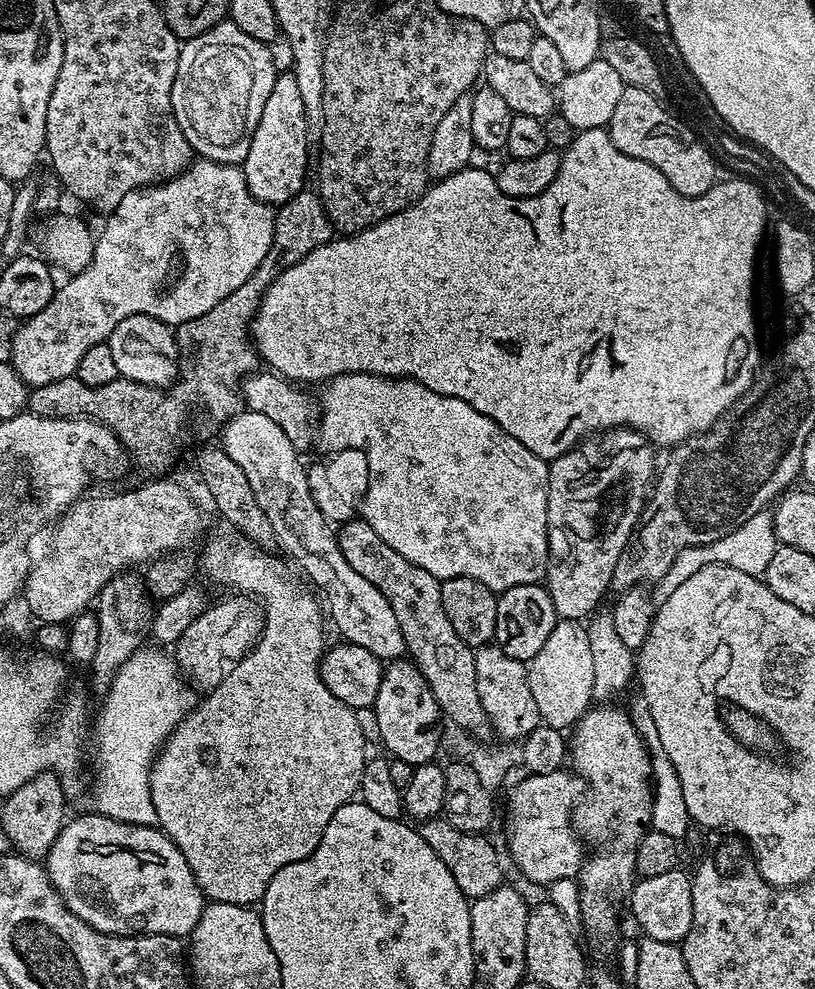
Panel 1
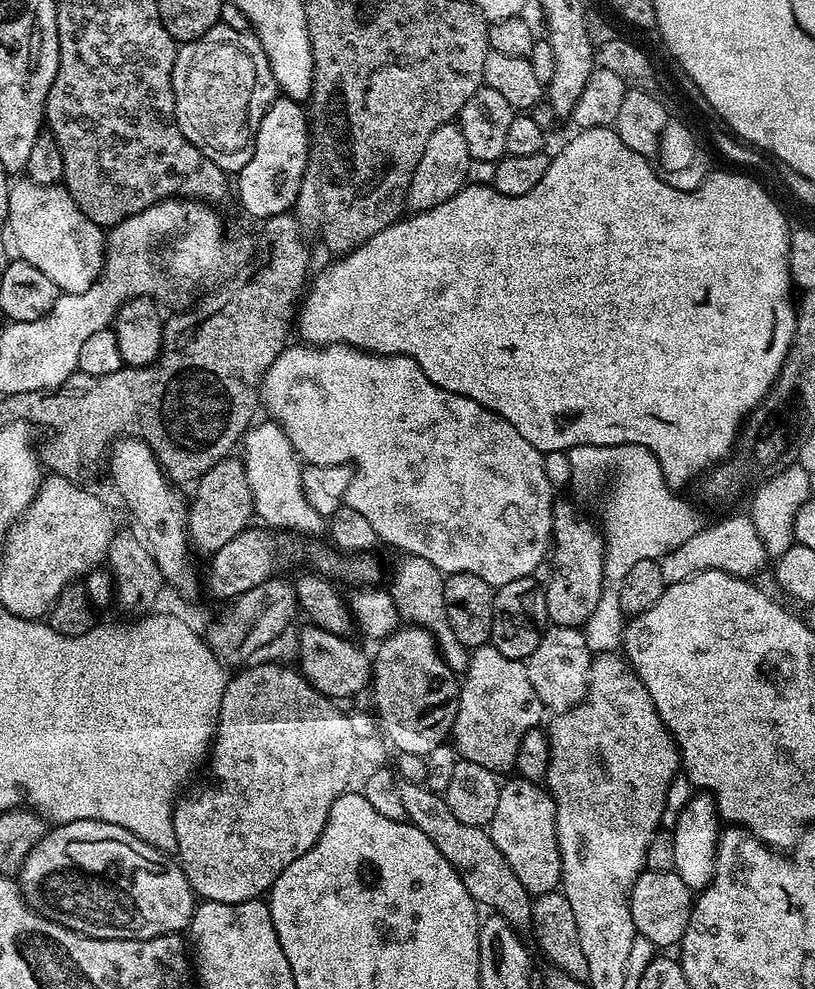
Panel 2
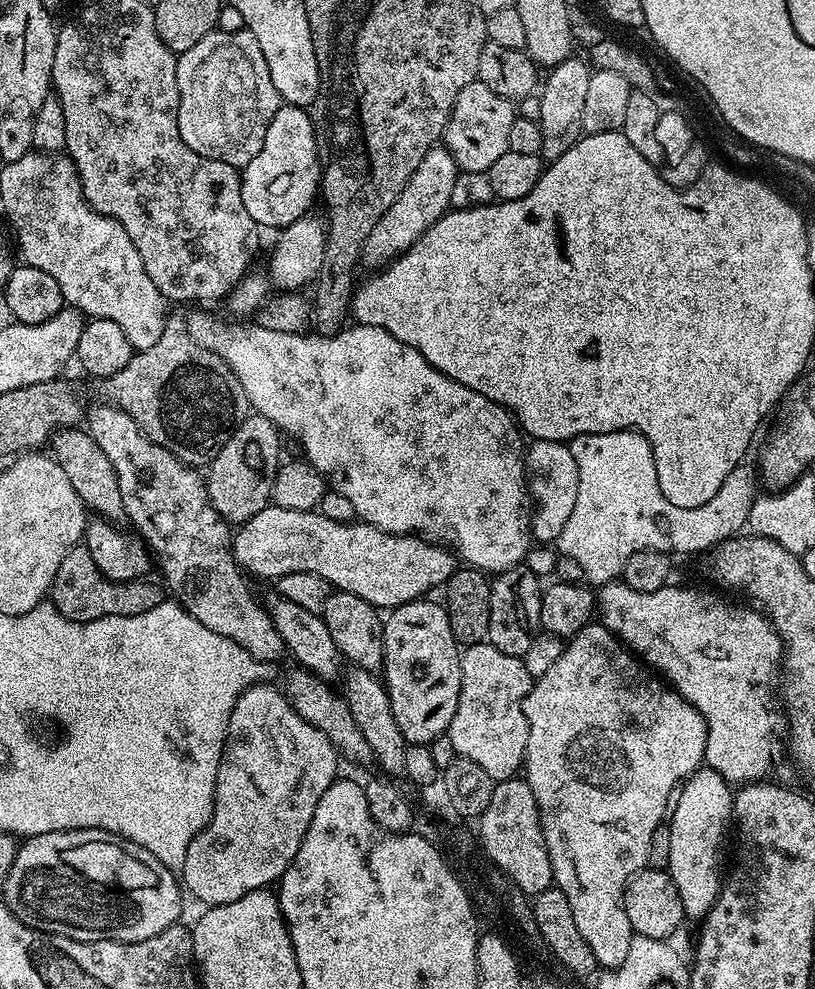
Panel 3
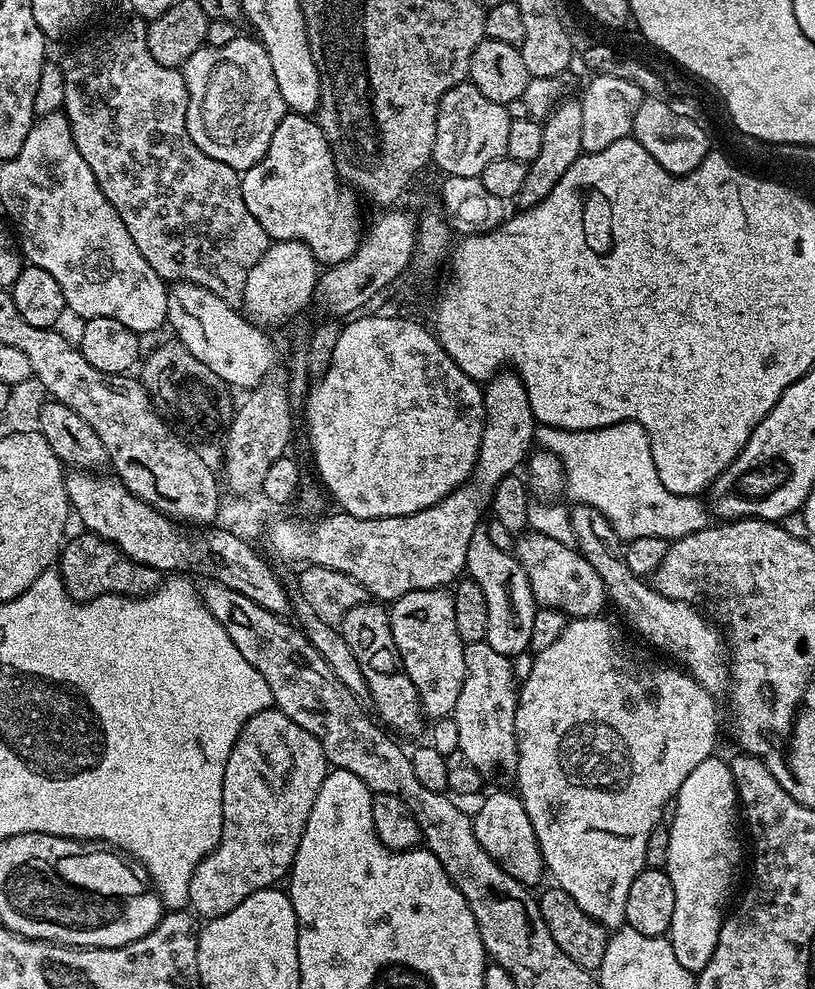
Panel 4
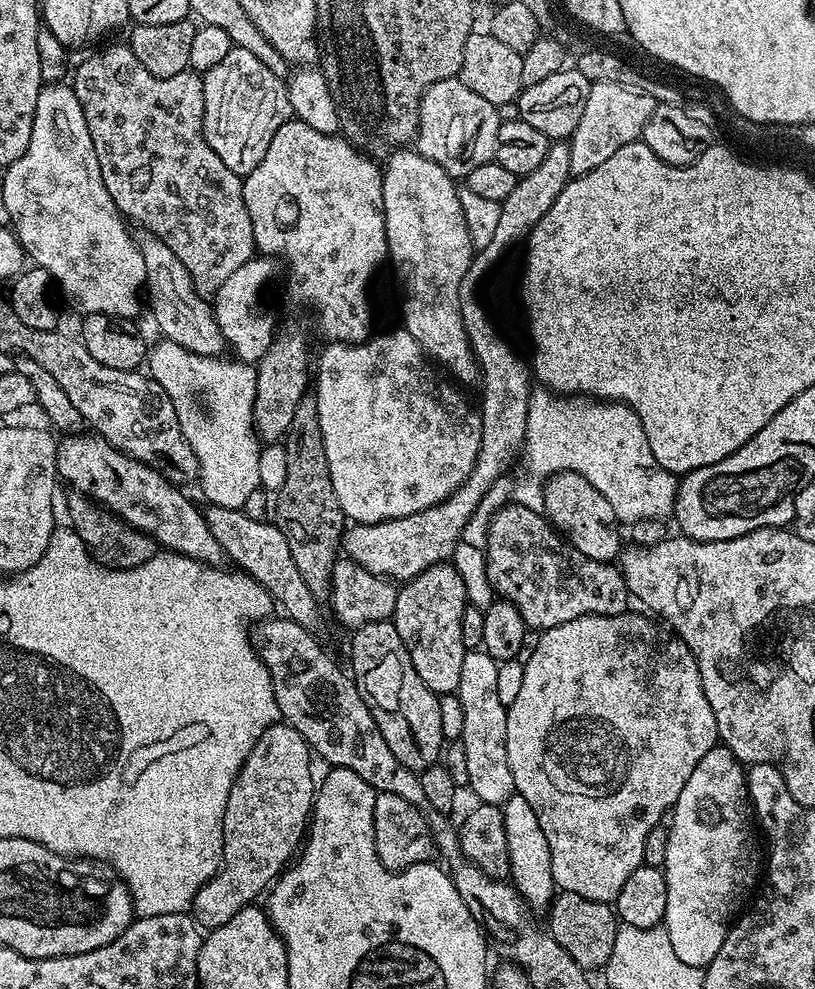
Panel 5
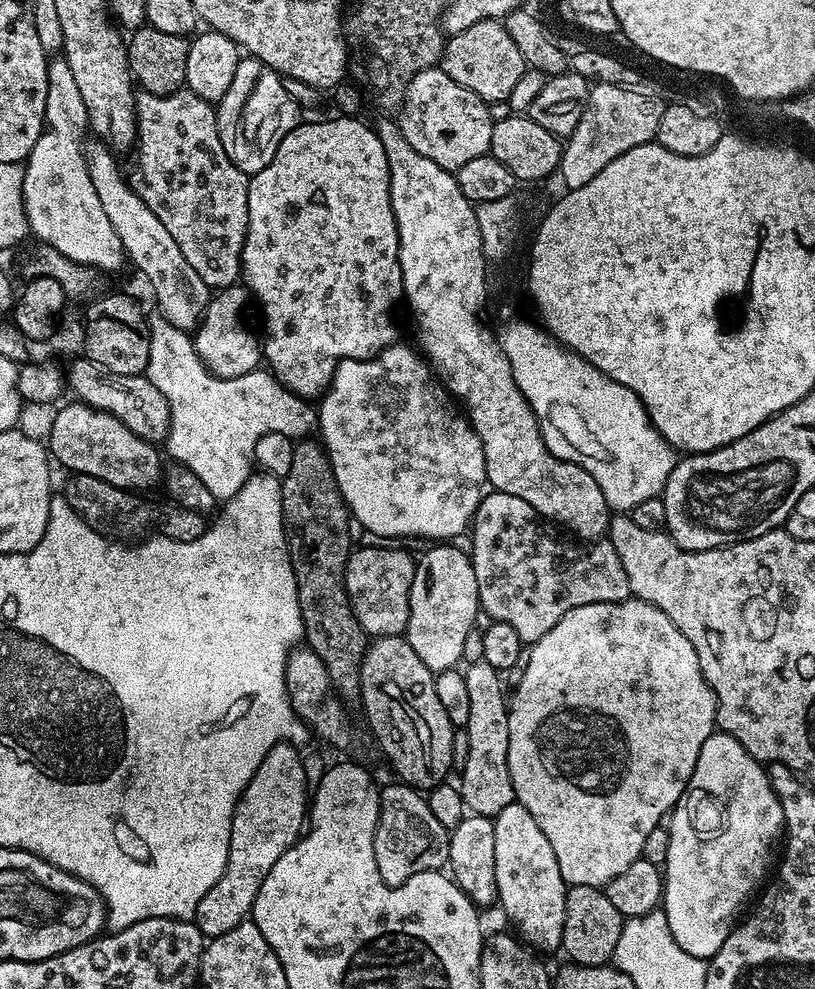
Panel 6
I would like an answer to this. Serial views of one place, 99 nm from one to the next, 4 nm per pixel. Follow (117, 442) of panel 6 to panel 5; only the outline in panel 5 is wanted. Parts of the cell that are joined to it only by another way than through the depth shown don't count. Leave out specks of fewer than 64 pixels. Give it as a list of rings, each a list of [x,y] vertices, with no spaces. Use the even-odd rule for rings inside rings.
[[[65,435],[56,445],[56,475],[69,484],[69,489],[88,496],[130,527],[145,532],[161,549],[205,562],[225,559],[222,546],[206,526],[203,511],[196,509],[177,485],[158,470],[119,452],[105,436],[84,435]]]

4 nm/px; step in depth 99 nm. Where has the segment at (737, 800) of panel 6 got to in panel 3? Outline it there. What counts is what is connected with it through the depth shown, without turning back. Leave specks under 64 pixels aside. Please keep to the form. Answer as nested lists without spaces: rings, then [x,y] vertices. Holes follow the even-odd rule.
[[[701,766],[694,775],[689,776],[688,779],[684,781],[682,787],[679,789],[679,793],[680,797],[678,798],[678,806],[670,813],[670,823],[668,824],[670,828],[670,860],[666,871],[671,874],[674,886],[678,886],[678,898],[682,898],[685,917],[687,917],[689,921],[696,920],[695,922],[700,922],[703,921],[704,915],[714,906],[714,902],[718,898],[718,894],[722,887],[722,872],[720,876],[720,855],[724,852],[724,839],[726,839],[727,836],[730,836],[730,825],[734,820],[734,813],[732,810],[734,788],[733,785],[729,784],[728,781],[722,778],[722,774],[718,774],[713,768]]]

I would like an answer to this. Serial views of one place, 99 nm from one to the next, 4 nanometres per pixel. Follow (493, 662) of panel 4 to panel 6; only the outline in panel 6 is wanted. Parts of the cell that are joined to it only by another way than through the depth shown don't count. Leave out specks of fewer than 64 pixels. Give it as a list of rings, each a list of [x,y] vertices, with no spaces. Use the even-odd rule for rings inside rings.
[[[484,659],[467,665],[463,669],[466,691],[470,697],[470,718],[468,731],[468,753],[464,756],[464,773],[458,779],[458,787],[464,799],[465,809],[477,816],[495,817],[504,806],[510,806],[516,795],[508,769],[508,747],[510,726],[506,685],[501,673]],[[505,692],[505,696],[504,696]]]

